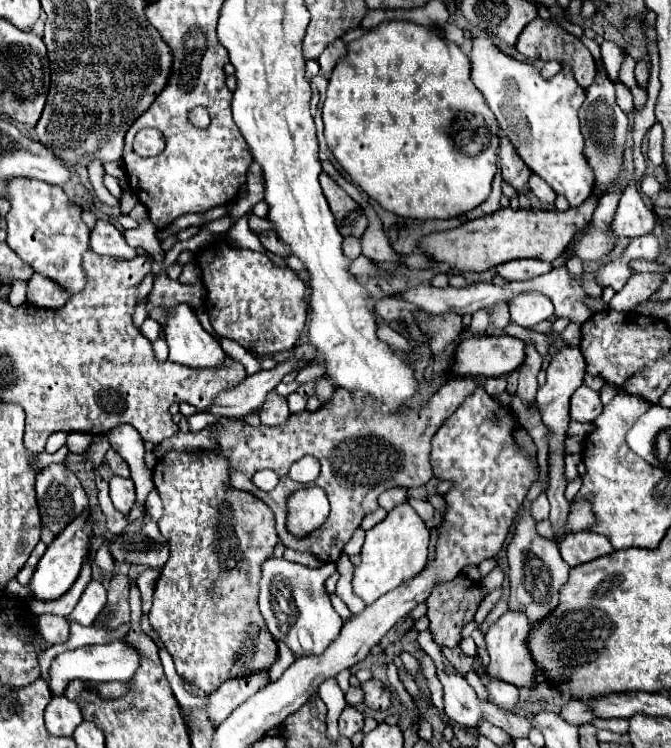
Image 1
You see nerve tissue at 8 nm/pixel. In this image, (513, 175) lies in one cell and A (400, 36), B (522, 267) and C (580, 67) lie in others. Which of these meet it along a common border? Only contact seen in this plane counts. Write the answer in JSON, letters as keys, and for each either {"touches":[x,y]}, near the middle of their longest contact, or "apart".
{"A":{"touches":[497,151]},"B":"apart","C":"apart"}

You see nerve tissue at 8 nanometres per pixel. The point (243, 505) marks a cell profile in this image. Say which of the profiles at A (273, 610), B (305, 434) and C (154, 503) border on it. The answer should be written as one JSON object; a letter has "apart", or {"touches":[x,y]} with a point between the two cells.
{"A":{"touches":[258,604]},"B":{"touches":[250,493]},"C":{"touches":[162,503]}}

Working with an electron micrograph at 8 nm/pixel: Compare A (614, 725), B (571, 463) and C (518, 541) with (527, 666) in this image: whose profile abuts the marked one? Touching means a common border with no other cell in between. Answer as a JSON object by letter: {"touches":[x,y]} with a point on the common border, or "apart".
{"A":"apart","B":"apart","C":{"touches":[524,615]}}

